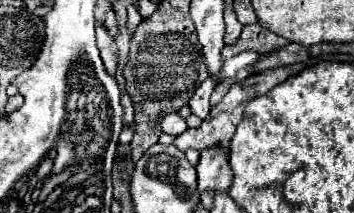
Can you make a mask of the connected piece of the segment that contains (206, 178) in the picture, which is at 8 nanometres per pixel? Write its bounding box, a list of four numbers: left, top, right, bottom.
[197,147,233,193]

